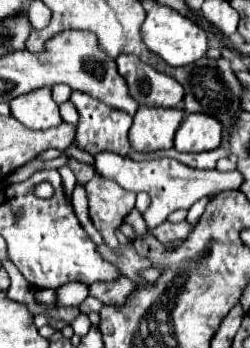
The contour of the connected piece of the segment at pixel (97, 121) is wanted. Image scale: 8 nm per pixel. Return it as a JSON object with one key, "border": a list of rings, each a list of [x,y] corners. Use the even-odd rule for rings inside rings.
{"border":[[[72,91],[72,97],[70,101],[76,105],[78,113],[80,113],[80,121],[78,121],[78,131],[76,131],[76,147],[90,153],[90,155],[96,155],[96,153],[104,153],[104,151],[112,151],[112,153],[118,153],[122,157],[130,155],[130,143],[128,143],[128,125],[132,125],[132,117],[124,111],[118,111],[118,109],[112,109],[100,101],[96,101],[94,97],[82,93],[82,91]]]}

